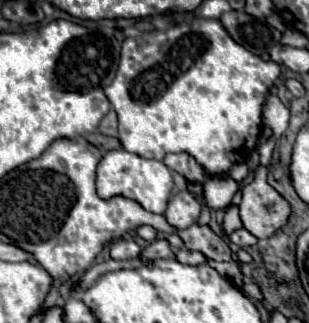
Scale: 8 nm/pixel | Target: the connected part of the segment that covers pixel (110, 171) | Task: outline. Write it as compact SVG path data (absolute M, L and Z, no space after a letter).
M115 149L115 151L105 153L105 157L101 159L97 167L97 193L103 199L123 195L141 203L147 211L161 215L167 207L171 189L173 189L173 177L171 177L169 167L163 161L143 159L125 149Z

